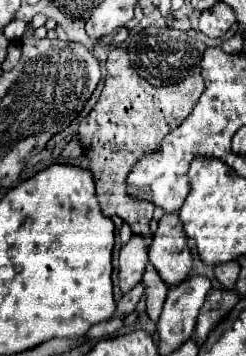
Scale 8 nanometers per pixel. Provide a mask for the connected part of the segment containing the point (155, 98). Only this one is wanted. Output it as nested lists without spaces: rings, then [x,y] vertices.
[[[112,48],[108,54],[104,88],[102,88],[102,94],[98,98],[98,104],[80,122],[80,142],[86,150],[86,156],[90,158],[88,170],[94,174],[96,194],[98,194],[98,202],[100,202],[102,212],[104,214],[116,214],[122,220],[126,220],[132,226],[134,234],[150,236],[148,224],[152,220],[154,204],[150,200],[144,200],[144,198],[130,198],[130,194],[126,192],[126,178],[138,160],[142,160],[146,154],[156,152],[160,142],[166,138],[166,134],[172,132],[174,128],[178,128],[186,120],[186,116],[192,112],[194,104],[198,102],[202,90],[204,90],[204,80],[200,74],[192,74],[192,76],[188,76],[176,84],[170,84],[170,86],[152,86],[130,66],[126,49]]]

